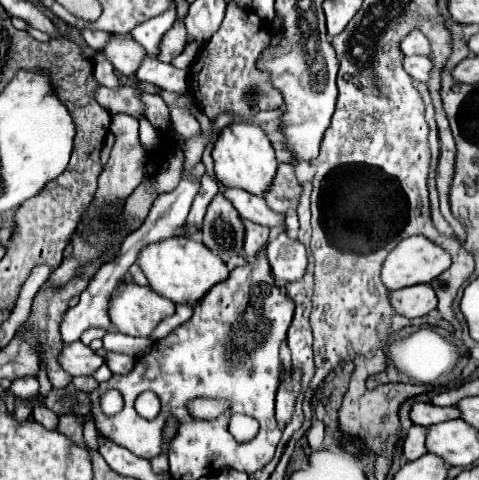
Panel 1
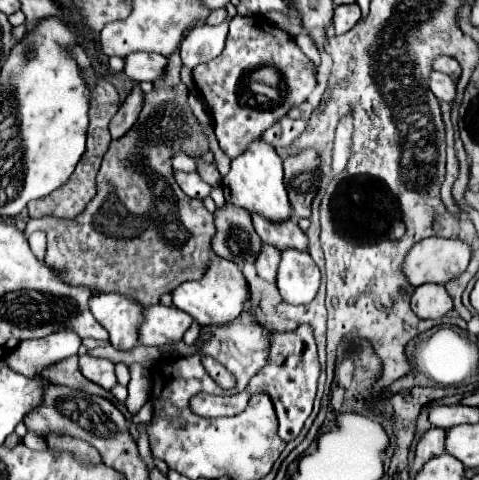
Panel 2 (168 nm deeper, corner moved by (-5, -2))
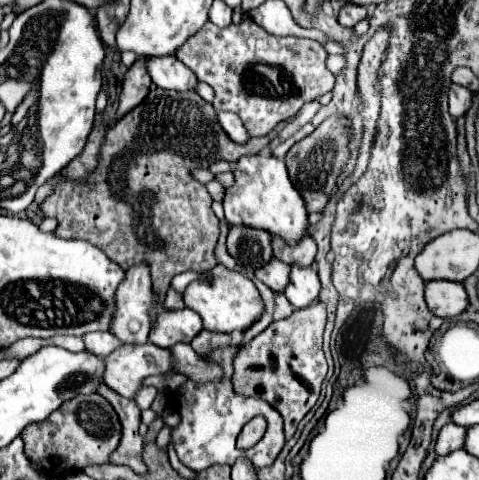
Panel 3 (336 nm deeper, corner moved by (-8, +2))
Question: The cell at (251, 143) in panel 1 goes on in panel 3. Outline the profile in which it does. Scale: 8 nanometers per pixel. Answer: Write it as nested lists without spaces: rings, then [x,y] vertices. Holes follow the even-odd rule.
[[[244,156],[236,162],[234,184],[224,194],[224,214],[230,224],[244,224],[252,228],[280,234],[288,244],[296,244],[308,226],[308,214],[302,196],[288,178],[286,164],[276,156]]]

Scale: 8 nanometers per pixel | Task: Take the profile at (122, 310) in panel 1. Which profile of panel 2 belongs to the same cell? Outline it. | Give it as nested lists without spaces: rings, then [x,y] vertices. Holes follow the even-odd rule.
[[[147,306],[145,322],[139,330],[139,342],[143,346],[165,346],[175,344],[193,324],[193,318],[175,306]]]

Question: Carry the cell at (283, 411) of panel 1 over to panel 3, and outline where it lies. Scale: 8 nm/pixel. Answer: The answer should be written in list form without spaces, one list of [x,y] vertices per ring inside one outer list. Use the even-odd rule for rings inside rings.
[[[316,302],[308,308],[294,310],[290,318],[272,322],[262,334],[244,344],[234,360],[234,388],[244,396],[262,398],[272,404],[284,418],[286,440],[294,436],[300,420],[310,412],[326,378],[328,364],[322,352],[322,332],[326,324],[326,308]]]

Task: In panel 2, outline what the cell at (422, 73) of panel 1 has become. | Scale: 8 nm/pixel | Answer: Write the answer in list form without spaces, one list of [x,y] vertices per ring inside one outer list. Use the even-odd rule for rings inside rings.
[[[433,72],[433,74],[431,74],[431,80],[429,80],[429,86],[431,86],[431,92],[433,92],[439,100],[443,100],[443,102],[447,102],[447,104],[451,104],[451,102],[455,100],[457,88],[455,88],[455,82],[451,82],[451,78],[449,78],[447,74],[443,74],[443,72]]]

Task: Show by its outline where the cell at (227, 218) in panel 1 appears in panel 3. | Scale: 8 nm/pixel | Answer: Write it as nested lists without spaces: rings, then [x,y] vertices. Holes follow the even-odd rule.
[[[230,226],[228,232],[228,254],[244,268],[260,268],[272,258],[270,234],[248,226]]]

